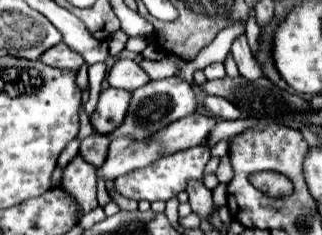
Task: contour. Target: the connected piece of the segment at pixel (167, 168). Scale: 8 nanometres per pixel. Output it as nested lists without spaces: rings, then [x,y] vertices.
[[[193,147],[193,149],[185,149],[185,151],[177,151],[173,155],[165,155],[157,161],[153,161],[151,165],[131,171],[127,175],[123,175],[121,179],[115,181],[115,189],[117,193],[121,193],[127,199],[135,199],[135,201],[167,201],[175,195],[179,195],[181,191],[187,189],[187,183],[197,179],[203,179],[203,171],[207,161],[211,159],[211,149],[209,147]]]

